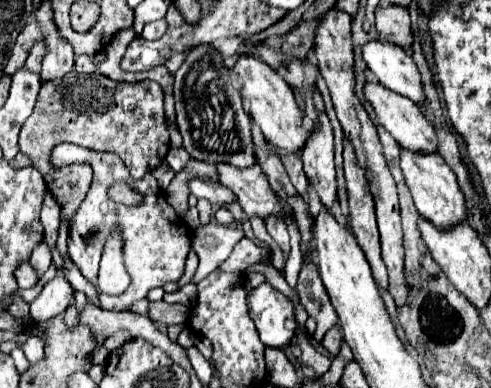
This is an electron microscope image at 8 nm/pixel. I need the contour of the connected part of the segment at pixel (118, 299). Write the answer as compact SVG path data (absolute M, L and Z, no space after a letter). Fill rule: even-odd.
M59 144L59 148L55 148L55 152L51 154L51 164L55 164L57 168L73 164L73 162L89 162L93 166L91 188L89 188L85 200L81 202L79 210L75 212L75 216L69 222L69 240L67 240L71 260L75 262L75 266L81 270L81 274L91 284L97 282L99 260L101 260L105 236L109 236L111 228L115 228L115 226L123 228L123 232L125 232L123 258L125 258L127 272L131 274L131 284L119 296L107 296L107 294L99 292L101 308L117 310L117 312L127 310L133 302L143 300L151 288L163 286L167 282L177 282L185 272L185 260L191 250L191 230L185 224L185 220L181 216L177 216L177 212L167 204L165 192L159 188L157 180L151 174L143 176L143 180L131 180L127 166L115 154L89 152L87 148L79 148L73 144ZM115 180L135 184L137 192L143 194L143 204L141 206L125 206L125 204L117 204L117 202L109 200L107 188Z

